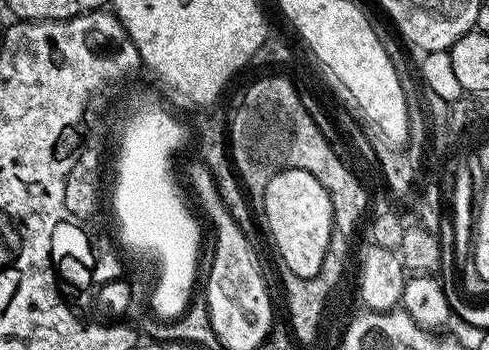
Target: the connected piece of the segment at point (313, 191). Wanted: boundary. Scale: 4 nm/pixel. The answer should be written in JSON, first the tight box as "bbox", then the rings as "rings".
{"bbox":[262,171,332,280],"rings":[[[279,171],[266,185],[262,204],[264,219],[268,222],[268,231],[272,234],[272,243],[285,263],[286,271],[299,280],[312,279],[322,269],[326,257],[326,245],[330,245],[332,232],[332,206],[326,189],[311,171]]]}

